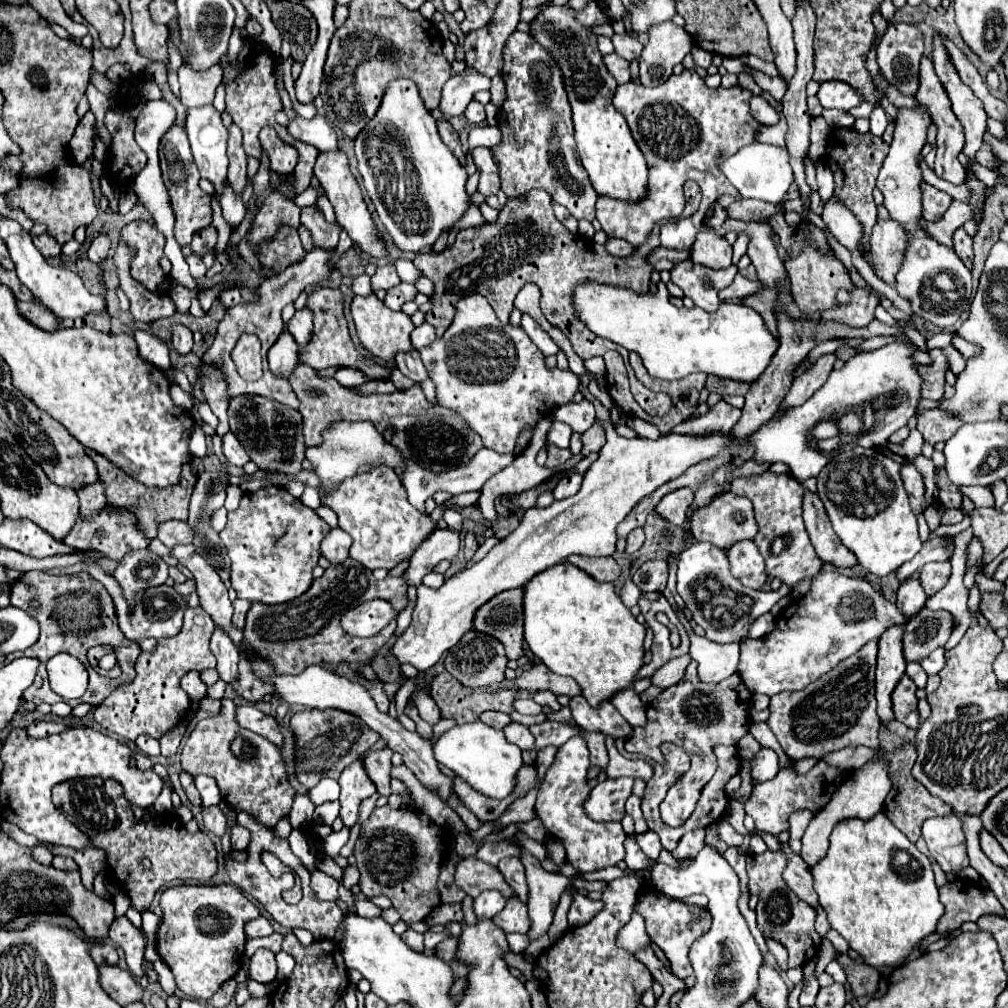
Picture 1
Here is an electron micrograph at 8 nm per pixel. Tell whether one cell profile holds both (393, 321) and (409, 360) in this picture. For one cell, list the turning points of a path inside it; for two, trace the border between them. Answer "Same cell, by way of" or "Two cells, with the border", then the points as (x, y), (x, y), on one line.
Two cells, with the border (393, 362), (395, 356), (400, 351), (411, 351), (413, 348)

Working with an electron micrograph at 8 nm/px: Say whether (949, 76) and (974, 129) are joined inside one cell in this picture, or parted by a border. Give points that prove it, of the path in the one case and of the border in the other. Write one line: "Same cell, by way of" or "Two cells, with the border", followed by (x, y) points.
Same cell, by way of (962, 104)

